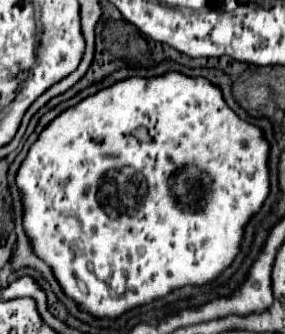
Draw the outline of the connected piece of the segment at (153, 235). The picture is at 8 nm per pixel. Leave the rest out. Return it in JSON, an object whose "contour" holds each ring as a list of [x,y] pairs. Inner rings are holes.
{"contour":[[[170,72],[160,78],[128,78],[128,80],[116,82],[110,88],[100,90],[98,94],[82,100],[78,106],[62,112],[56,120],[52,120],[50,126],[40,134],[40,138],[30,148],[26,160],[22,162],[18,176],[16,176],[16,184],[24,196],[24,210],[26,210],[24,230],[32,240],[36,256],[40,256],[52,268],[52,272],[58,278],[66,296],[74,298],[82,310],[86,310],[94,316],[100,316],[100,318],[116,318],[122,312],[130,310],[132,306],[150,302],[158,296],[166,296],[170,290],[174,290],[178,286],[204,284],[208,280],[214,280],[224,268],[228,268],[232,264],[232,260],[238,254],[238,246],[240,246],[240,240],[244,234],[244,224],[250,220],[250,216],[254,212],[258,212],[262,208],[262,202],[268,196],[268,142],[264,140],[262,130],[256,128],[254,124],[240,120],[226,106],[220,90],[214,84],[206,82],[204,78],[188,78],[178,72]],[[186,162],[194,162],[194,166],[198,166],[198,170],[206,170],[206,174],[210,174],[210,178],[214,178],[214,186],[210,186],[210,192],[202,198],[200,208],[196,212],[186,212],[182,206],[174,206],[174,198],[170,198],[170,186],[166,186],[166,178],[170,178],[170,174],[174,174],[174,170],[178,170],[178,166],[186,166]],[[128,166],[132,166],[132,178],[128,180],[128,204],[124,204],[124,202],[116,202],[116,186],[104,186],[104,184],[100,186],[100,182],[106,172],[108,174],[130,174]]]}

